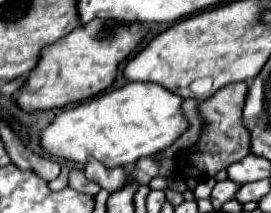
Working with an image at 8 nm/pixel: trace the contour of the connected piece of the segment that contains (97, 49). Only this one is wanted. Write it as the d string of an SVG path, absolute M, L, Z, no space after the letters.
M90 20L86 26L80 26L76 30L72 30L66 38L60 38L58 42L46 46L42 50L42 58L38 62L38 66L34 68L34 72L30 72L26 84L22 86L22 90L18 92L16 100L18 104L26 110L48 110L48 108L62 108L68 104L78 104L78 102L86 102L90 98L94 98L96 94L108 90L118 76L118 66L128 60L128 56L138 48L138 44L144 40L146 32L142 30L142 22L118 22L118 20Z

